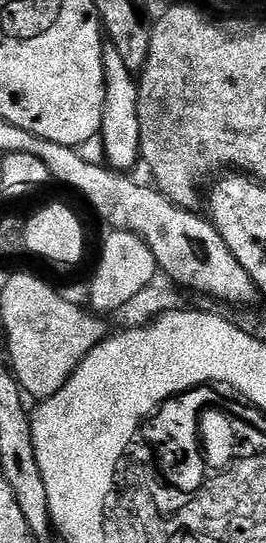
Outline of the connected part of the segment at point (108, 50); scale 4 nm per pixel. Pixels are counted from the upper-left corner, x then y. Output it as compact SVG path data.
M106 44L102 48L106 95L102 109L100 137L109 169L130 172L134 165L139 165L142 152L140 148L140 116L138 115L138 83L135 71L134 74L130 71L129 64L122 59L122 54L118 50L121 49L114 44Z

